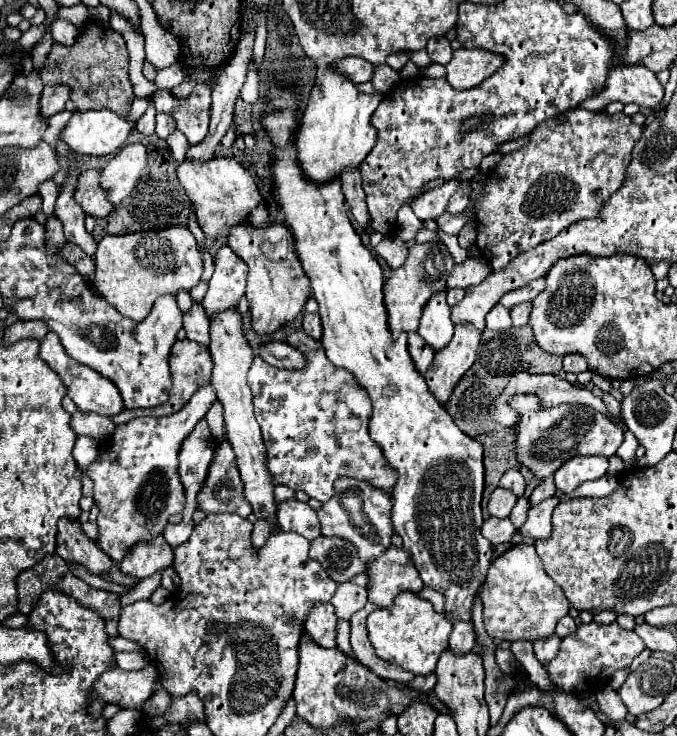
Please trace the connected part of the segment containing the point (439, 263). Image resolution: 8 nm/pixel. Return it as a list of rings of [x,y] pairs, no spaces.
[[[426,242],[426,244],[414,244],[408,250],[406,262],[390,272],[390,278],[384,284],[384,302],[388,310],[388,322],[392,328],[392,334],[400,334],[416,330],[418,320],[422,314],[424,304],[428,298],[440,290],[446,288],[446,278],[450,276],[454,268],[454,258],[448,252],[446,244],[442,242]]]

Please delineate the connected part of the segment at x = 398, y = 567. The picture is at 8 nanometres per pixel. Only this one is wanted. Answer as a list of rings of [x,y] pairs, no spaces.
[[[394,546],[384,550],[376,560],[368,562],[368,580],[368,602],[378,608],[392,606],[396,594],[404,590],[418,594],[424,588],[408,552]]]

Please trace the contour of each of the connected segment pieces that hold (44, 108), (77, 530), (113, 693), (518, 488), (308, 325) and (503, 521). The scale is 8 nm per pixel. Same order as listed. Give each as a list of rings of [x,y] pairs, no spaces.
[[[66,84],[44,86],[42,98],[40,98],[42,116],[54,116],[56,112],[64,110],[64,104],[66,104],[68,98],[70,98],[70,88]]]
[[[60,518],[56,540],[56,554],[60,554],[66,562],[80,562],[92,574],[100,574],[112,566],[108,554],[104,554],[96,542],[84,534],[80,520]]]
[[[152,664],[136,672],[112,668],[100,676],[100,682],[96,682],[96,694],[92,694],[92,698],[102,698],[108,704],[114,702],[130,710],[140,710],[152,696],[158,678],[158,670]]]
[[[508,470],[502,478],[500,478],[500,486],[512,490],[514,494],[522,496],[524,494],[524,478],[520,474],[520,470]]]
[[[304,314],[304,322],[302,322],[302,328],[308,336],[312,336],[314,340],[320,340],[322,336],[322,324],[320,324],[320,316],[318,314]]]
[[[490,516],[482,526],[482,534],[484,534],[484,538],[488,538],[496,546],[496,544],[502,544],[502,542],[508,542],[516,534],[516,528],[510,522],[510,518]]]

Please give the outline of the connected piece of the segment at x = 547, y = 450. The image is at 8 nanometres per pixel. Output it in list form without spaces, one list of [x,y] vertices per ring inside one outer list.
[[[514,394],[508,398],[508,406],[518,414],[518,424],[514,426],[514,446],[520,466],[526,466],[536,480],[552,476],[566,460],[574,456],[612,456],[622,444],[624,430],[600,412],[580,406],[580,404],[560,404],[544,406],[538,394]]]

